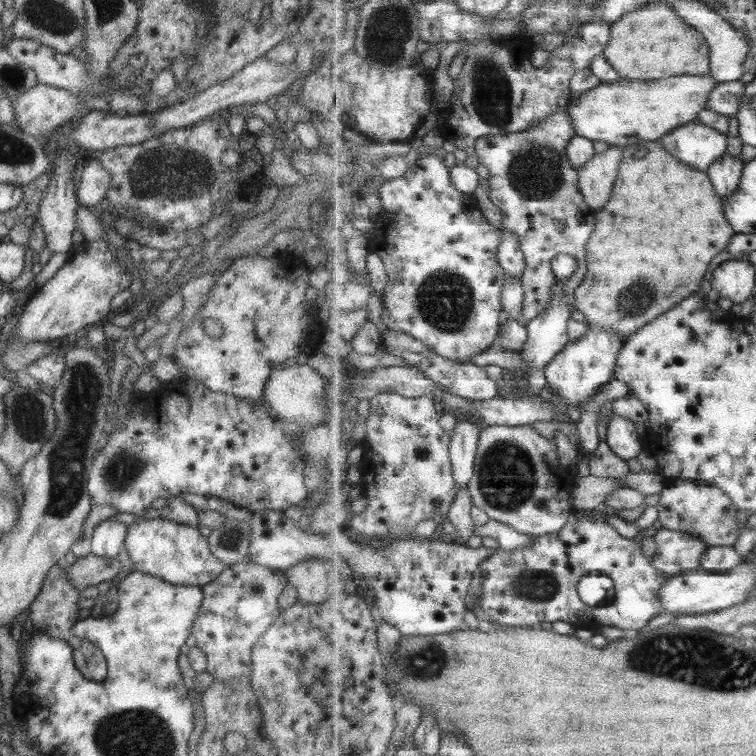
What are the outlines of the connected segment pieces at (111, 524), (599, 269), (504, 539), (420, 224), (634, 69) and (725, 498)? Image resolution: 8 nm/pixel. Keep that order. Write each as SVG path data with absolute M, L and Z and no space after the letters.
M112 517L102 520L95 526L91 542L90 553L105 558L117 558L127 527Z
M640 141L637 144L624 148L624 157L622 165L620 166L619 182L615 184L615 194L611 198L611 202L601 210L596 211L596 216L599 216L599 224L596 223L596 229L591 235L590 241L586 246L586 259L588 262L588 269L583 277L583 282L575 289L574 300L577 311L583 314L589 326L601 326L603 328L613 328L617 331L619 337L631 337L647 326L649 322L653 322L663 316L664 313L673 310L683 300L689 298L702 288L703 278L711 266L711 260L727 249L734 240L736 235L735 229L731 223L726 219L724 213L724 201L714 183L709 178L708 173L697 171L692 166L681 162L675 158L660 141Z
M490 519L487 524L477 525L474 534L483 538L490 536L498 541L498 546L503 550L517 550L522 546L528 546L533 540L533 535L523 534L510 524Z
M434 153L421 154L417 161L409 170L400 177L384 180L377 187L380 193L378 201L371 207L371 216L376 222L374 229L370 230L369 241L372 251L377 252L383 259L386 271L389 277L386 286L386 299L383 300L385 312L383 322L393 331L403 332L417 338L422 344L425 344L433 353L456 361L457 363L471 363L474 356L487 351L499 338L501 324L504 319L504 307L502 306L502 288L504 283L505 270L500 266L498 257L498 248L502 241L503 228L495 227L489 224L485 214L479 210L479 202L469 196L469 193L460 191L454 185L451 178L451 167L443 162Z
M652 2L614 21L604 55L623 79L653 81L683 74L707 76L712 72L710 44L695 27L683 22L671 2Z
M695 481L675 483L664 487L657 504L658 520L669 530L681 531L708 546L734 546L740 537L740 523L737 518L738 506L735 501L718 486L704 485Z

